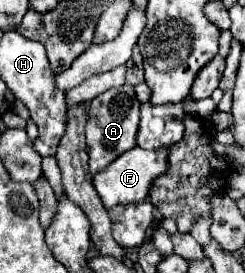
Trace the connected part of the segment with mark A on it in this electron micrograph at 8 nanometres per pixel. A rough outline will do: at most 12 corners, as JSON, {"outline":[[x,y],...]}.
{"outline":[[131,85],[89,103],[89,173],[133,149],[139,99]]}

